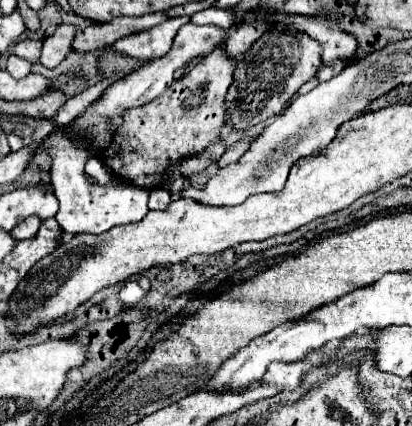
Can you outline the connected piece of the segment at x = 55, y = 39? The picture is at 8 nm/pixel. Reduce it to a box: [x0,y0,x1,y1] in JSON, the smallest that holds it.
[39,25,77,69]

